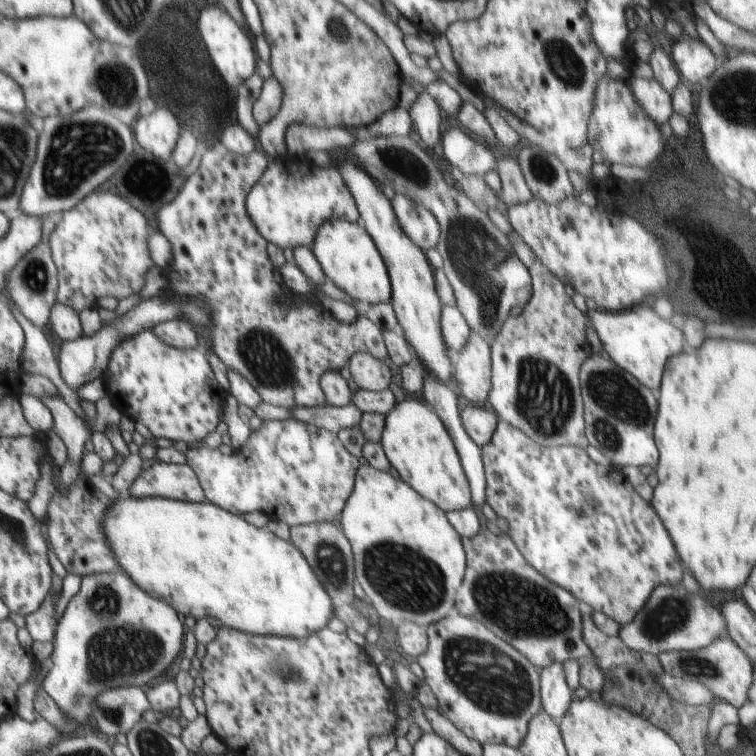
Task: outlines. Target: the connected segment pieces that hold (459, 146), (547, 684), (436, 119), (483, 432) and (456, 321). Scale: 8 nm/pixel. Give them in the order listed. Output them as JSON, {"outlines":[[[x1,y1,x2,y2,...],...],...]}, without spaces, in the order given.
{"outlines":[[[448,128,442,134,444,158,465,175,484,176,497,168,497,153,468,136,460,128]],[[558,662,540,670,540,682,542,711,554,722,560,723,573,700,568,681,565,679,564,665]],[[424,90,412,104,409,115,422,142,427,146,426,150,433,153,434,146,440,144,440,124,442,124,442,114,436,100]],[[471,404,461,412,461,421,468,436,480,448,490,442,499,421,495,412,485,406]],[[446,305,441,308,441,333,450,355,460,353,469,342,471,330,458,307]]]}

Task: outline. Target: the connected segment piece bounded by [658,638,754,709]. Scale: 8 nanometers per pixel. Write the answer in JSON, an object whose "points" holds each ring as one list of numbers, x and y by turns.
{"points":[[716,638,709,646,694,651,667,651,658,655,664,671,677,678,698,680,710,688,718,701,730,703,740,709,748,700,748,688,752,686,752,664,744,650,730,638]]}

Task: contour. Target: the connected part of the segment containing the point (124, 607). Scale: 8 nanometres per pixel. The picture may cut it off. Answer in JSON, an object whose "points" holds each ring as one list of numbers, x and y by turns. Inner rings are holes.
{"points":[[113,573,113,574,92,574,92,576,86,576,83,578,83,585,79,593,71,600,71,603,68,605,64,616,61,619,61,624,59,625,57,636,55,639,55,652,50,657,50,670,43,682,45,690,60,704,60,708,62,708,62,712,64,712,64,716,66,716,66,720,76,720,80,725,78,729,79,733,87,732,89,729,89,723,93,721,92,716,92,708,94,704,96,704,96,700,98,700,98,696,100,694,104,694,106,690,112,690,112,688,123,688,124,686,146,686,150,680,154,680,154,678,158,678,172,662,174,662,174,658,178,656,178,652,182,650,182,638,184,638,184,628,182,628,182,622,180,622,180,618,178,618,178,614,174,612,174,608,172,606,168,606,166,602,160,602,160,600,154,600,157,598,156,596,150,596,150,594,146,594,146,590,142,590,136,582,134,582,134,578,125,573],[124,666,130,666,132,668,132,674,128,672,128,674,124,674]]}

